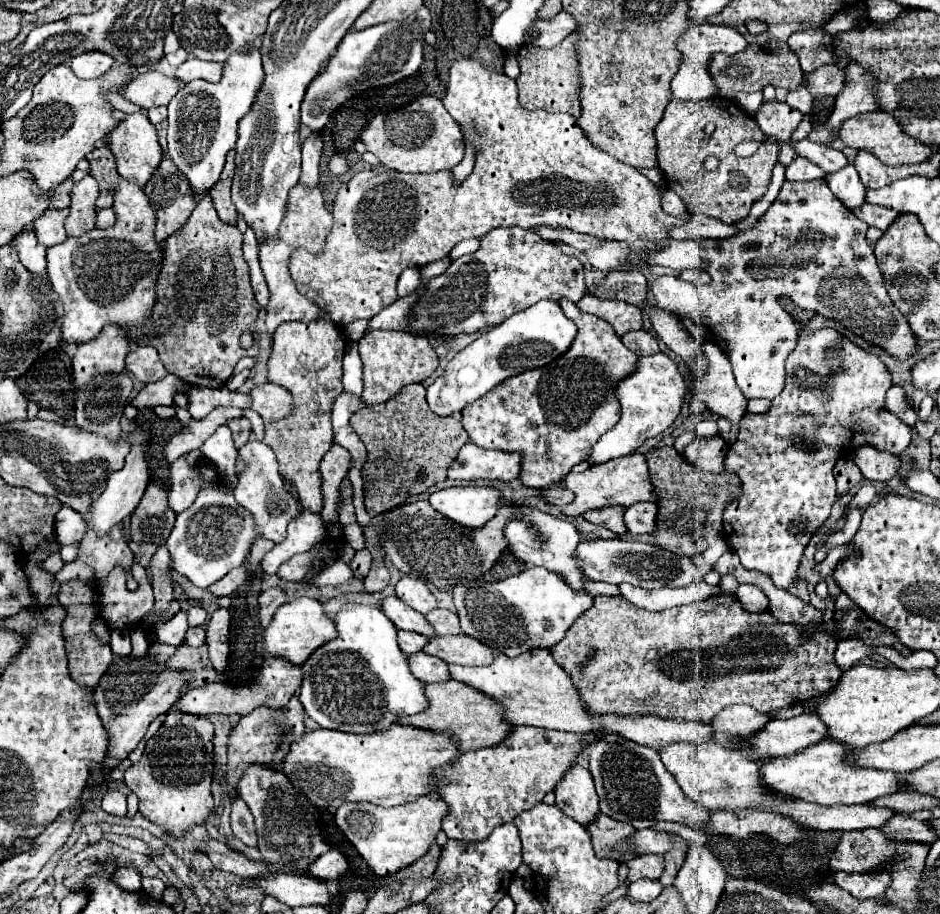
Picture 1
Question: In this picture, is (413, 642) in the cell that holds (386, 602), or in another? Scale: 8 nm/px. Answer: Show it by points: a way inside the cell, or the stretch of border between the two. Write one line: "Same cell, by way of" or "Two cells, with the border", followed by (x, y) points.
Two cells, with the border (398, 630), (404, 629), (405, 631), (414, 631), (417, 633), (422, 633), (425, 637), (428, 638)

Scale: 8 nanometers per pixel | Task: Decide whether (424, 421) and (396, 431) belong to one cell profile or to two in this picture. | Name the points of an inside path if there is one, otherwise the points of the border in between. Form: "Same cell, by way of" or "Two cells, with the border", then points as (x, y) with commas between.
Same cell, by way of (400, 427)

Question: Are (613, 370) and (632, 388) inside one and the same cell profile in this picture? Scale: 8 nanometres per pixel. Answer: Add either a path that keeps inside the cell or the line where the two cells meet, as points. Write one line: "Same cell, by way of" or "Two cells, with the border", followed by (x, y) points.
Two cells, with the border (611, 430), (621, 418), (621, 404), (616, 396), (616, 390), (621, 381), (626, 380), (627, 377), (635, 373), (641, 357)

